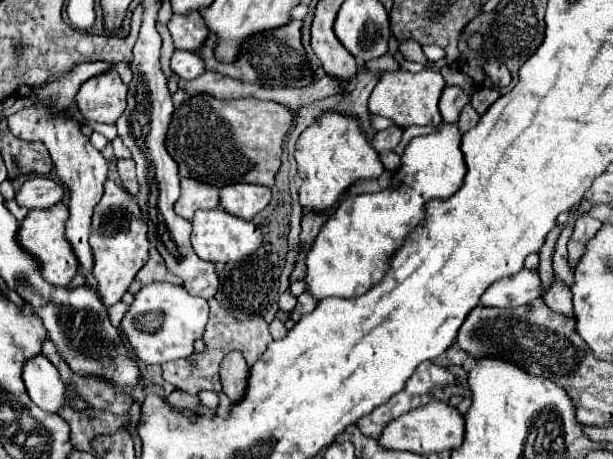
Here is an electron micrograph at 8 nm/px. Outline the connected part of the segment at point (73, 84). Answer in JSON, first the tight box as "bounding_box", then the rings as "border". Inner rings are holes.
{"bounding_box":[37,62,113,108],"border":[[[85,62],[81,66],[75,66],[67,78],[49,84],[45,90],[39,90],[37,100],[49,100],[53,106],[65,108],[73,102],[77,90],[81,88],[81,84],[85,80],[89,80],[89,78],[93,78],[93,76],[109,70],[109,68],[113,68],[113,66],[107,62]]]}

